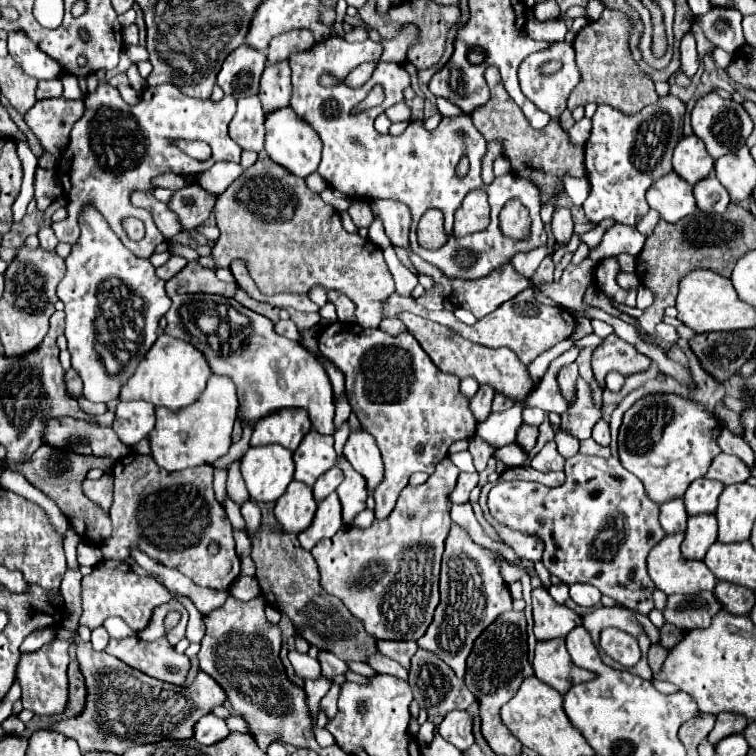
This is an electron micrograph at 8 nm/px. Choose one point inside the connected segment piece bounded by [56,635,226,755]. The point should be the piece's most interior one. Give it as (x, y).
(125, 708)

